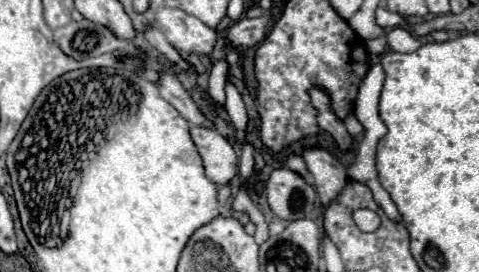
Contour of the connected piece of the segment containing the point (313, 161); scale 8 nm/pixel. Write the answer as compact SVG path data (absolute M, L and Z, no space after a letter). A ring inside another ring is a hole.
M319 148L305 150L303 160L307 162L307 170L313 174L313 180L317 186L315 190L321 198L321 204L327 208L345 188L347 170L327 150L319 150Z

